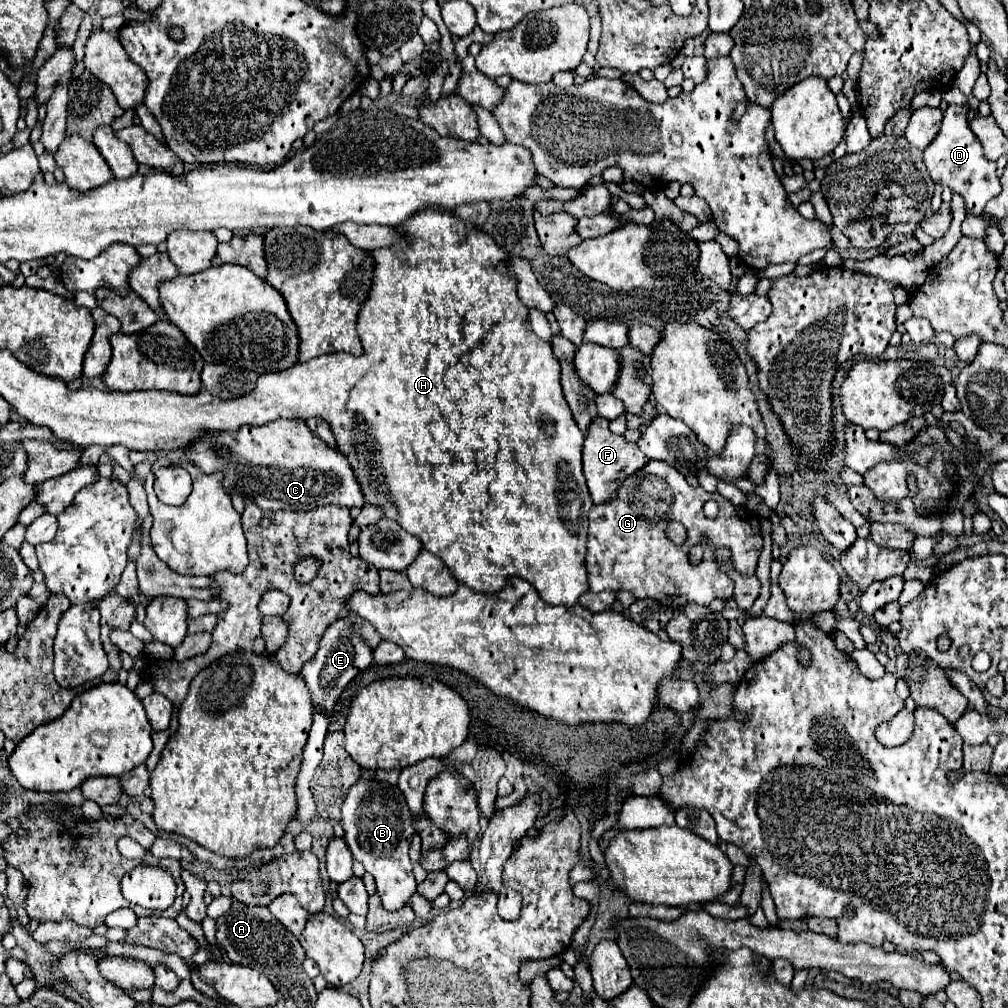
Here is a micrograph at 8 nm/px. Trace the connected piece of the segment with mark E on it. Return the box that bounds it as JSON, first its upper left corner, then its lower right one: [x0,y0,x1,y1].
[298,621,372,717]

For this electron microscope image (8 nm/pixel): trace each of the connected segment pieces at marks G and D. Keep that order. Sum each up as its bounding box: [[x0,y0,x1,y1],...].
[[586,459,762,607],[924,105,1000,215]]

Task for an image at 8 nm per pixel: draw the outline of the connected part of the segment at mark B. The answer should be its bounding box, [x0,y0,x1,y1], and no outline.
[342,779,416,911]

